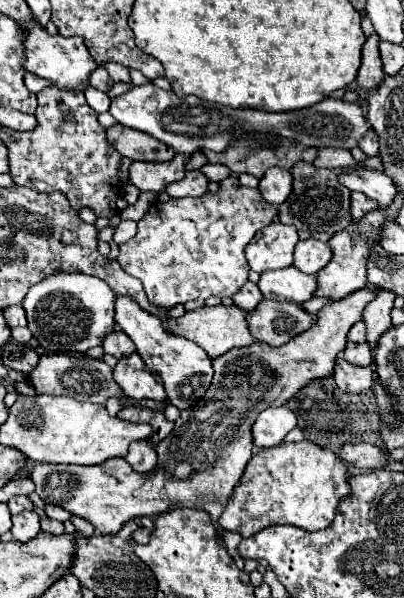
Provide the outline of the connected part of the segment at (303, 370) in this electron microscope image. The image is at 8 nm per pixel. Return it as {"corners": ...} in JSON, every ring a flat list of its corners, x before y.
{"corners":[[366,287,346,297,346,301,326,305,318,313,318,323,312,329,282,347,254,343,216,357,212,361,214,379,210,389,198,405,182,411,176,421,180,431,172,431,170,437,156,445,158,465,151,472,138,473,130,469,130,463,122,457,114,457,102,465,42,463,32,469,36,493,48,505,60,505,72,515,90,521,102,535,114,535,126,521,144,515,160,515,170,511,170,507,206,509,216,523,252,457,252,425,258,413,266,407,288,403,308,383,334,373,332,359,336,359,336,353,344,351,350,327,362,319,362,311,366,303,374,299,374,293,376,289]]}

